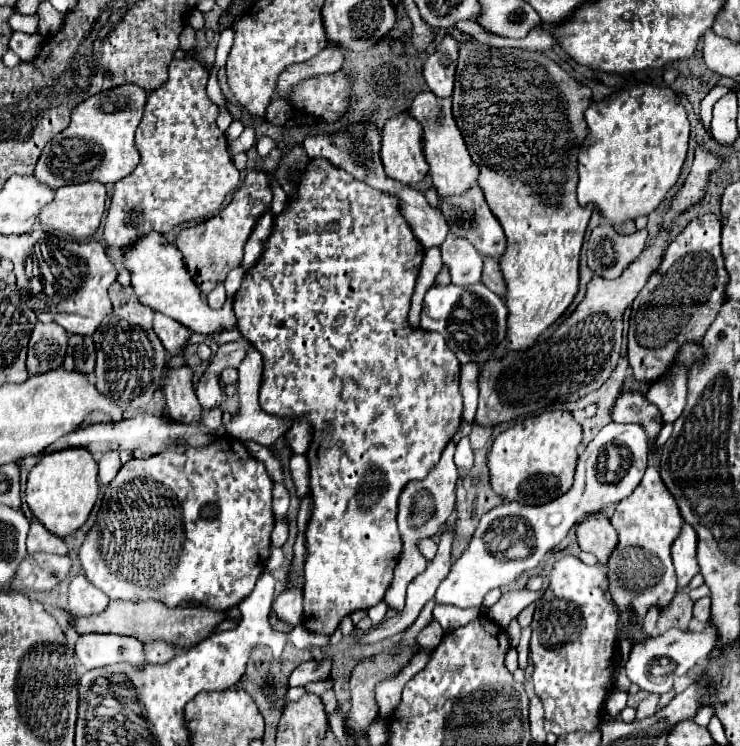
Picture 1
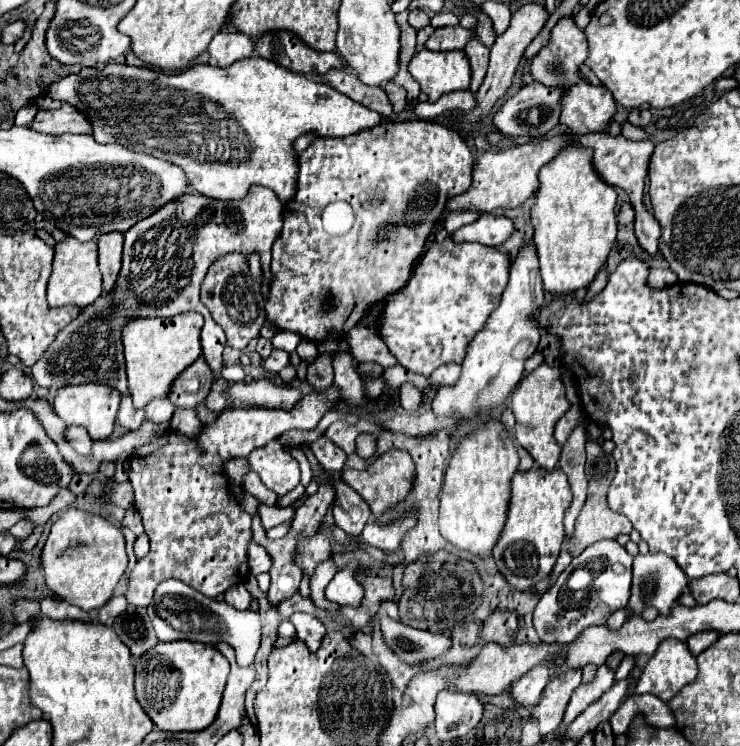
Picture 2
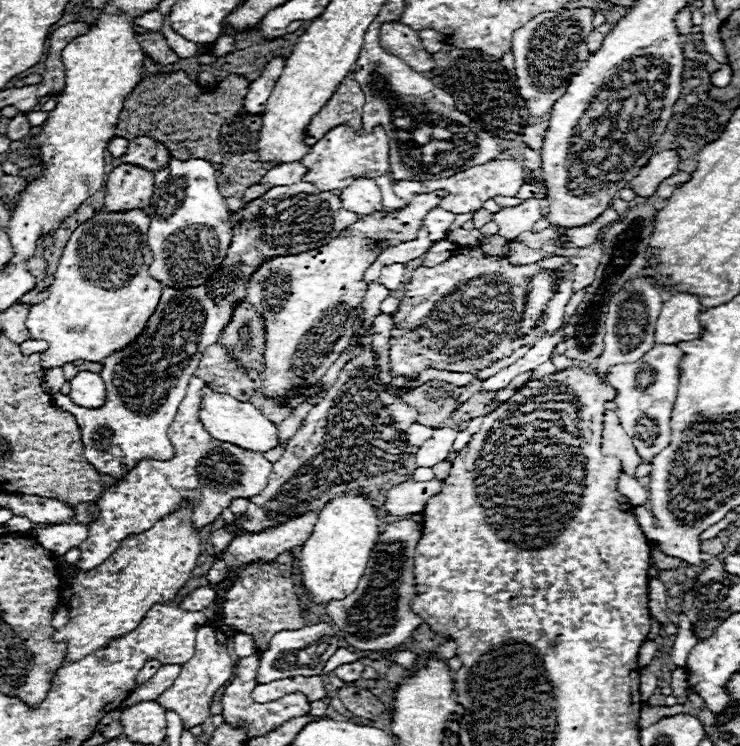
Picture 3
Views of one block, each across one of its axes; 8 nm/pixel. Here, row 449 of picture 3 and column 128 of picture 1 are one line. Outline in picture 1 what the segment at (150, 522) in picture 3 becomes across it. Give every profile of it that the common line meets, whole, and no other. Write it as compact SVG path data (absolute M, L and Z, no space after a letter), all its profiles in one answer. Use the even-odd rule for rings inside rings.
M194 58L172 60L168 82L162 84L158 90L150 92L144 118L136 132L136 144L142 156L140 164L132 174L118 180L112 190L106 228L104 228L104 240L108 246L120 250L150 230L164 234L184 222L210 216L220 208L228 192L232 192L238 186L240 172L236 170L230 158L224 134L220 134L216 126L218 108L206 96L208 79L209 73Z

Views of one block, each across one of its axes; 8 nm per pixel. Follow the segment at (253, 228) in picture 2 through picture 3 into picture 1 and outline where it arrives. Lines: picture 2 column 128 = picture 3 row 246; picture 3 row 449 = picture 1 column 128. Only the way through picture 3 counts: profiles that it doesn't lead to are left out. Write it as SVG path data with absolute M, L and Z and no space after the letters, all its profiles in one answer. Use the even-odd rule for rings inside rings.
M124 84L116 90L116 100L112 88L84 100L82 104L78 104L78 108L74 108L70 126L44 148L36 164L34 176L38 176L40 182L48 184L54 190L90 180L114 184L138 166L140 152L134 142L134 132L144 116L148 92L144 88L138 88L136 84Z

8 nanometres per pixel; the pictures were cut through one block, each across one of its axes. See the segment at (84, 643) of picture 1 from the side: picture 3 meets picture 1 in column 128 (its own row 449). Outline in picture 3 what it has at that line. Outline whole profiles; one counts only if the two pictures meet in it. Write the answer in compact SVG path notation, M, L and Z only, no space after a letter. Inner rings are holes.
M656 344L640 360L632 364L618 364L610 368L608 382L618 390L616 414L622 428L632 436L636 450L642 460L652 460L660 450L670 444L670 416L678 390L678 364L684 352L674 344Z

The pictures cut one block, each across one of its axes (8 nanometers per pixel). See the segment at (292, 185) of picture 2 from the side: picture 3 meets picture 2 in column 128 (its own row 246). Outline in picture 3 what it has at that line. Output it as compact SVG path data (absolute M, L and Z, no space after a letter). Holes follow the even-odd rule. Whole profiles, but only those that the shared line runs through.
M144 210L98 212L94 218L86 220L72 232L54 274L54 282L48 290L48 298L34 304L26 320L30 336L34 340L46 340L50 344L50 348L42 352L44 368L58 368L74 360L102 362L106 356L124 348L140 334L162 294L162 284L148 274L148 268L152 264L152 252L146 240L148 226L150 216ZM116 280L124 282L116 288Z

